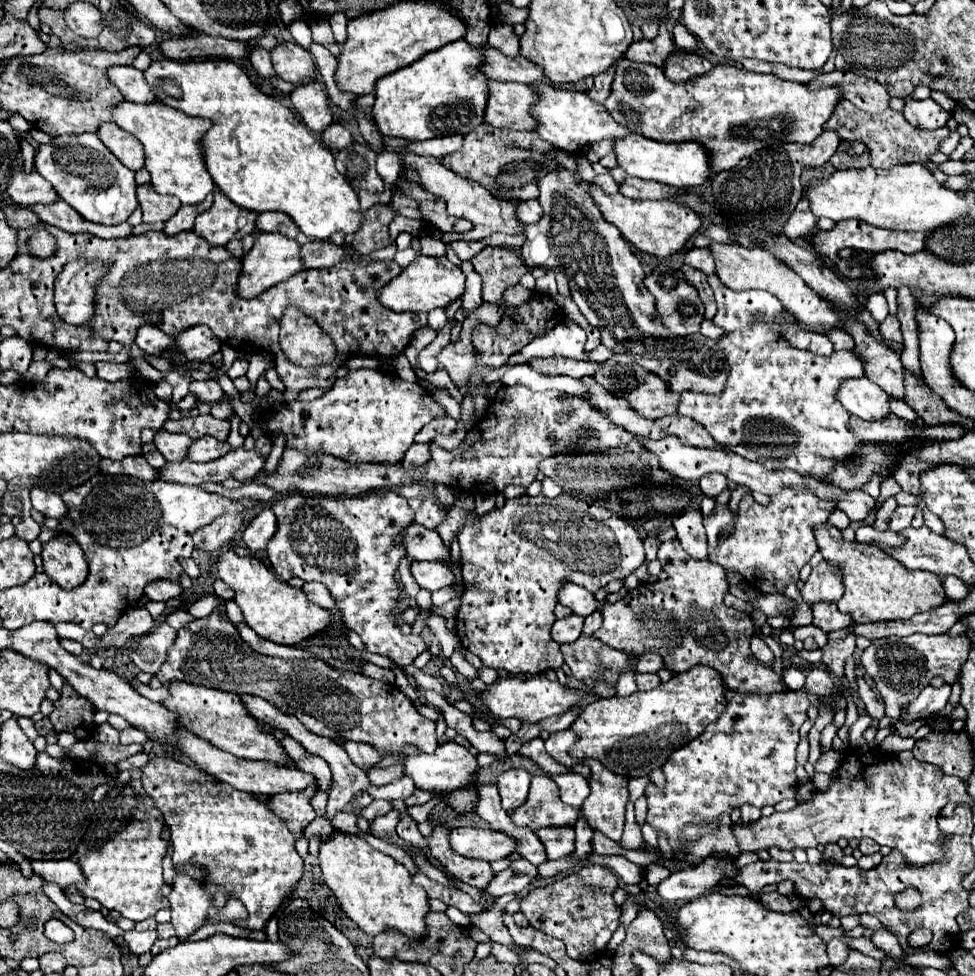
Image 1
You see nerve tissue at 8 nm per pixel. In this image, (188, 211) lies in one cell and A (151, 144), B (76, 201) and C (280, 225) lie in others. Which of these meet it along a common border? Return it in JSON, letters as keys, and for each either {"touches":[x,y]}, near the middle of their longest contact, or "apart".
{"A":{"touches":[199,202]},"B":"apart","C":"apart"}

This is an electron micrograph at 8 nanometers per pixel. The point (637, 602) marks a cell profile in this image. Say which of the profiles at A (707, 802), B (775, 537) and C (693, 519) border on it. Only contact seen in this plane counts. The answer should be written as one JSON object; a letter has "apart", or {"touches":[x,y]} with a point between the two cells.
{"A":{"touches":[756,693]},"B":{"touches":[716,563]},"C":{"touches":[688,553]}}

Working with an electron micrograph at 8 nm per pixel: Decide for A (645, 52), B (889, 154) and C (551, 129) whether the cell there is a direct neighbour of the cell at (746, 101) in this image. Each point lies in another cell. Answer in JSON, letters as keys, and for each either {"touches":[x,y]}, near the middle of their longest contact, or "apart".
{"A":{"touches":[642,62]},"B":{"touches":[831,114]},"C":{"touches":[612,117]}}

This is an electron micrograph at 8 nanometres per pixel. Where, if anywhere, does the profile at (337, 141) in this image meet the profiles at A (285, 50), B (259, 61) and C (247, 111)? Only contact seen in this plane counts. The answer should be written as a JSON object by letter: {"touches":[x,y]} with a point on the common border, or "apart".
{"A":"apart","B":"apart","C":{"touches":[325,144]}}

